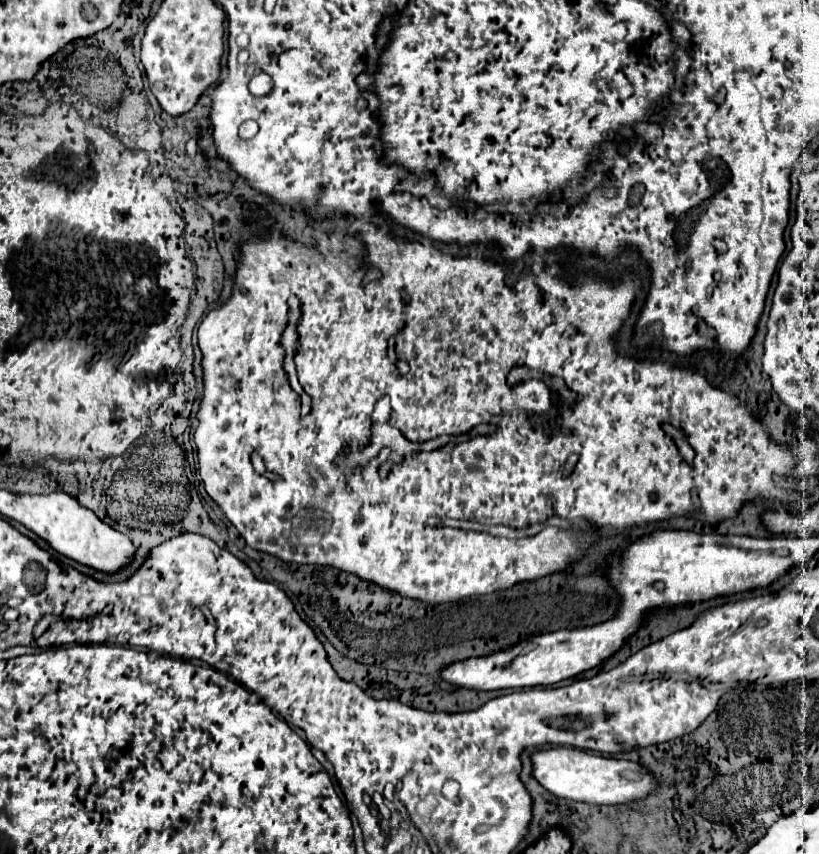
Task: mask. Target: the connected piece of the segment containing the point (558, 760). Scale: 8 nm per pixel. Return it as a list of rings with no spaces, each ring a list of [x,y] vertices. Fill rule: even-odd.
[[[557,746],[549,750],[537,750],[531,756],[533,778],[551,794],[579,800],[587,804],[621,804],[631,802],[633,798],[641,798],[641,794],[649,794],[653,790],[653,776],[649,776],[639,764],[615,758],[589,753],[588,751]]]

